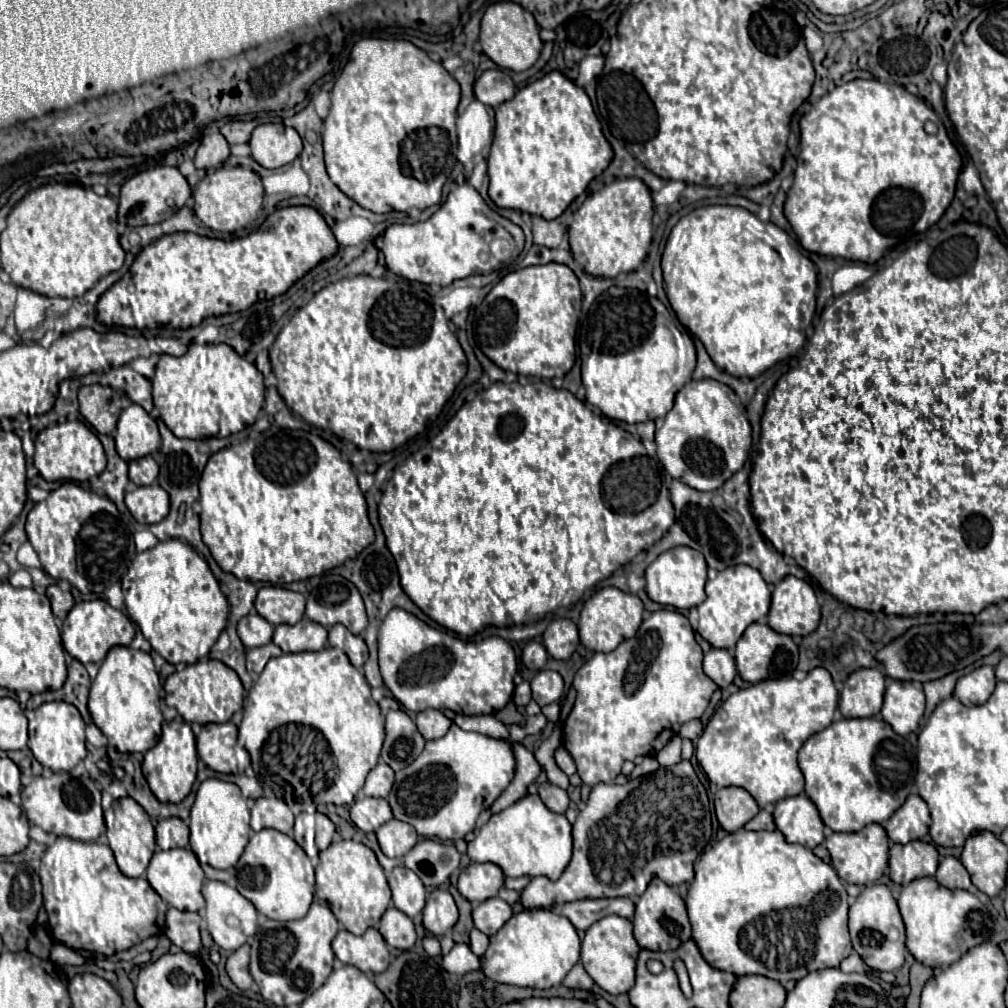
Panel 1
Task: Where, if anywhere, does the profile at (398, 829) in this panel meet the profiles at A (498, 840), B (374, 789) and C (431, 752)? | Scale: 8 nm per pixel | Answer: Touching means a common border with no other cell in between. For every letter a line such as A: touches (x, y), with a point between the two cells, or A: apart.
A: apart
B: apart
C: touches (407, 823)

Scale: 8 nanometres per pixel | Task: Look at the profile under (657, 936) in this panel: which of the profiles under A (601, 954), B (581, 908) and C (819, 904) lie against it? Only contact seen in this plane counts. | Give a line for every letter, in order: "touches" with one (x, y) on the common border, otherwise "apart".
A: touches (633, 935)
B: touches (635, 910)
C: touches (688, 919)

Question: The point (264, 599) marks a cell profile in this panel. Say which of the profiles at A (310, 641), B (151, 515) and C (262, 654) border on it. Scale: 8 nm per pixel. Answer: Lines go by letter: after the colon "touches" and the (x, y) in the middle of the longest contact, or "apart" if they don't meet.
A: touches (290, 624)
B: apart
C: apart

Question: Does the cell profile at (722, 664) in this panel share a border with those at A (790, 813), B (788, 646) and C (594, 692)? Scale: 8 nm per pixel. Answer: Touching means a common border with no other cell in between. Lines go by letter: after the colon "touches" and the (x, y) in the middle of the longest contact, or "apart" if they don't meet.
A: apart
B: touches (734, 662)
C: touches (705, 672)

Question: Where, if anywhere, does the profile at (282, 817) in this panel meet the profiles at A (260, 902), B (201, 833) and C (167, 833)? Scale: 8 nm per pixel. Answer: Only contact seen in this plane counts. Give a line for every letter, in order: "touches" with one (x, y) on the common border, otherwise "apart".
A: touches (273, 829)
B: touches (250, 818)
C: apart

